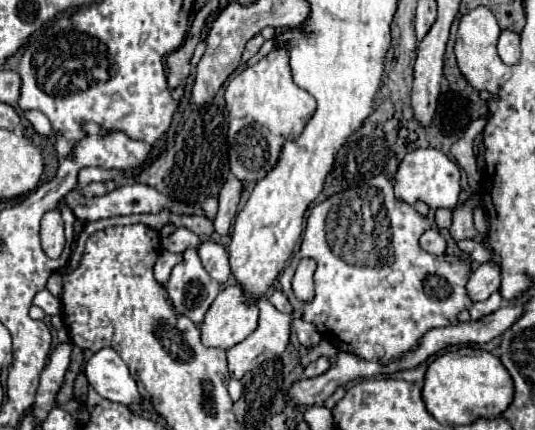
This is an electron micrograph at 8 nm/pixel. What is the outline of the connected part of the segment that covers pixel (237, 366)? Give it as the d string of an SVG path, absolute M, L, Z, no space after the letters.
M260 300L258 308L258 328L246 340L226 350L228 370L236 380L240 380L256 364L284 352L290 342L292 316L282 314L268 300Z

